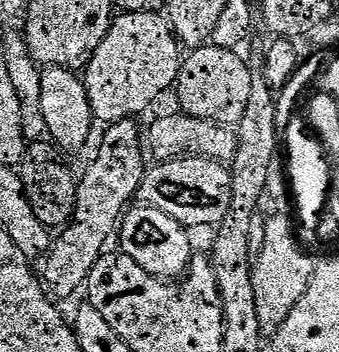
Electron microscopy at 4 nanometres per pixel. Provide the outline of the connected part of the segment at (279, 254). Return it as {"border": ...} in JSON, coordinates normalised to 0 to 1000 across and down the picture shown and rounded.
{"border":[[[799,611],[782,651],[782,696],[746,747],[746,832],[758,855],[758,912],[782,946],[820,940],[917,807],[929,747],[903,724],[876,676],[876,645],[847,611]]]}

